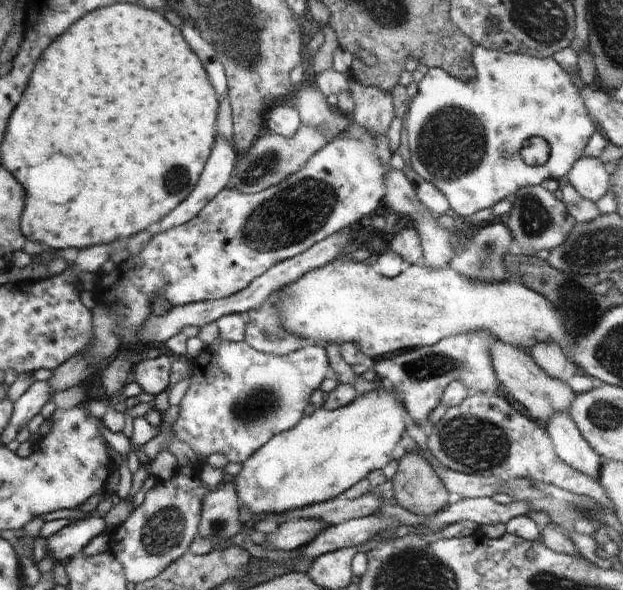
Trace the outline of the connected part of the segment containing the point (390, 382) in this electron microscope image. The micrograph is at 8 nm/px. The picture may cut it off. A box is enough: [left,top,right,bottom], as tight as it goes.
[367,331,500,429]

